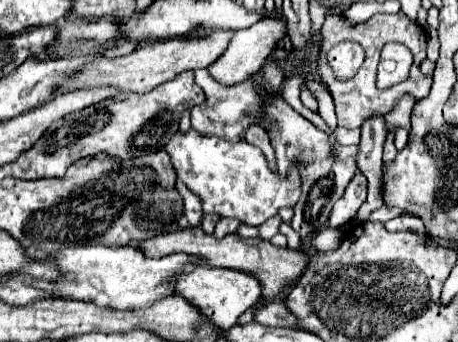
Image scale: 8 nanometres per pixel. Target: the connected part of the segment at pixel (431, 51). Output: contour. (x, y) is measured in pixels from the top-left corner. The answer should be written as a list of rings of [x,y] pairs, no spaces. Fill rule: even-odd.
[[[429,31],[427,59],[429,59],[429,61],[437,61],[437,59],[439,59],[439,41],[437,41],[437,33],[435,33],[435,31]]]

